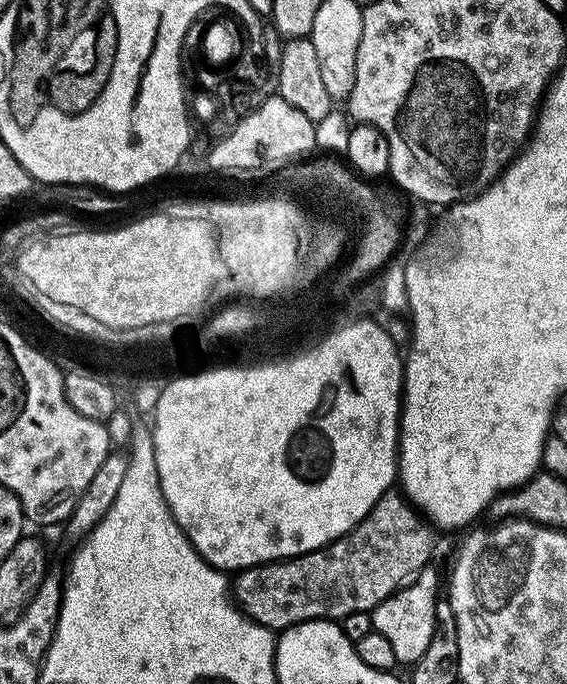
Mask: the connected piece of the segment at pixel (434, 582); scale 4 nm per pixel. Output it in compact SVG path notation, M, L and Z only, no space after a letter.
M429 566L423 568L411 582L399 588L390 598L383 600L377 608L372 609L370 615L372 618L372 631L382 634L388 641L390 647L394 649L394 658L397 665L411 666L426 654L426 646L430 646L432 640L437 639L436 632L436 607L442 604L442 576L434 570L435 567Z

